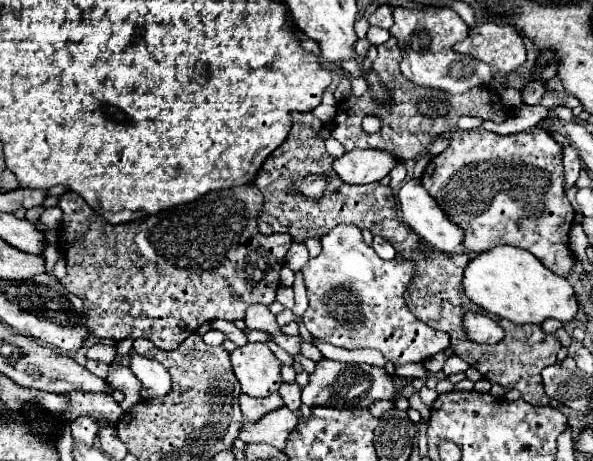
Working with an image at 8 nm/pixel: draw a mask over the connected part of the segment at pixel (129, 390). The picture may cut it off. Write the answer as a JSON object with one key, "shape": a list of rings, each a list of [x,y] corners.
{"shape":[[[110,366],[108,372],[108,384],[112,384],[116,390],[124,392],[124,402],[120,404],[122,410],[128,410],[132,406],[136,406],[140,402],[140,380],[136,380],[136,376],[130,372],[128,366]]]}

